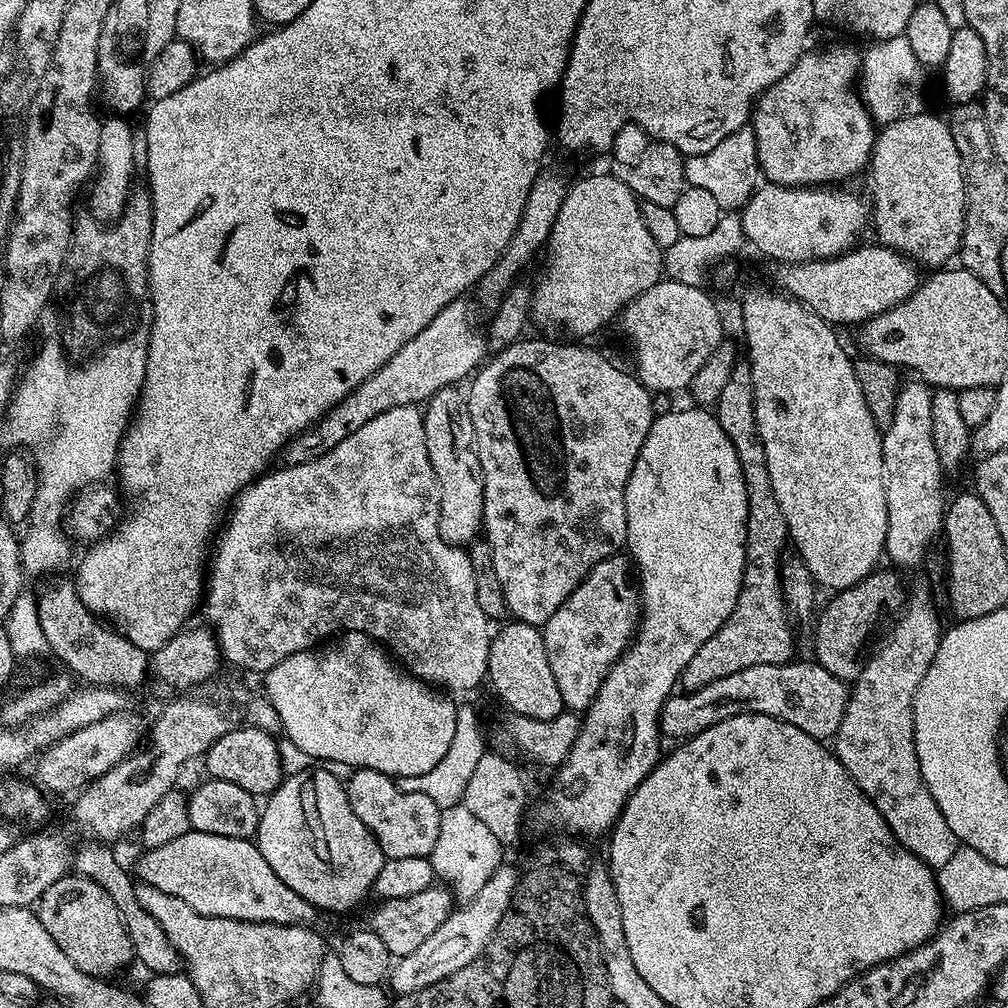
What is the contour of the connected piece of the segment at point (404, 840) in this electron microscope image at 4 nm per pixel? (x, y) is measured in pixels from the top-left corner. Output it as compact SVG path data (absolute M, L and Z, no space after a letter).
M357 768L346 781L348 801L364 823L365 829L376 841L375 847L383 850L387 859L431 857L434 842L438 842L440 814L442 809L425 794L398 790L393 777L378 770Z

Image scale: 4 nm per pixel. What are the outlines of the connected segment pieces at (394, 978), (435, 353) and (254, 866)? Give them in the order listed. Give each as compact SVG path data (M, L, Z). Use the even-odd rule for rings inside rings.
M508 862L501 863L500 868L494 870L490 878L486 878L486 886L482 886L476 896L460 906L464 908L457 907L452 915L446 918L446 922L442 922L442 926L438 926L438 930L434 930L434 934L430 934L426 942L418 946L418 950L410 950L410 954L399 957L393 963L390 969L390 985L392 984L393 988L391 991L405 996L434 982L442 982L442 978L454 974L454 970L462 970L462 966L470 966L474 958L484 953L484 947L495 934L498 922L502 922L520 884L520 877L521 873L515 872Z
M461 298L444 307L435 316L434 322L430 322L426 330L414 334L414 338L410 338L410 342L406 342L406 346L402 346L402 350L398 350L398 354L394 354L382 370L370 374L366 382L346 394L346 398L342 398L342 402L331 408L318 423L293 436L284 447L283 463L291 466L310 462L334 450L342 438L350 438L350 434L366 426L370 418L378 418L378 414L386 414L386 410L394 410L394 406L419 405L428 401L438 390L459 385L459 380L467 381L485 359L486 336L482 331L482 322L480 326L475 310L466 301Z
M187 832L182 838L174 838L174 842L166 842L166 846L149 848L141 851L140 861L134 868L134 876L139 883L149 884L173 898L182 898L186 906L198 910L203 916L214 918L234 918L242 922L262 922L263 924L302 924L315 925L318 910L306 898L294 894L274 870L270 870L270 862L262 858L259 848L251 839L222 838L222 834L206 834L205 832Z

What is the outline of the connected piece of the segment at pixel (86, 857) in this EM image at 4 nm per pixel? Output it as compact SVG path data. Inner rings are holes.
M89 842L75 849L74 852L74 868L81 876L98 882L98 886L102 886L102 890L106 890L114 898L114 906L118 906L118 914L122 914L122 922L126 926L126 930L130 934L130 942L132 950L137 961L141 960L152 974L170 974L171 972L181 971L182 961L178 950L174 950L174 946L170 942L170 938L166 938L166 932L162 930L162 926L158 926L158 922L154 922L154 918L150 918L150 914L146 914L146 909L142 906L142 902L138 902L138 894L136 893L136 884L133 877L116 861L116 856L111 852L109 845L104 842Z

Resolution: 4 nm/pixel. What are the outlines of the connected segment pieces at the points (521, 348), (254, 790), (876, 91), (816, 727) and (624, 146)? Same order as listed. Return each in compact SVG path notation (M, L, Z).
M521 338L506 350L495 353L471 377L472 389L467 389L466 399L470 410L470 422L474 422L476 435L476 453L482 466L484 479L484 523L483 535L490 550L494 550L494 574L498 574L498 582L502 582L502 594L506 598L508 612L519 623L543 626L566 602L566 598L590 574L598 562L617 555L628 543L628 527L626 526L626 482L630 478L630 470L634 470L634 462L646 442L646 434L650 434L650 426L654 419L652 411L653 393L649 392L631 371L623 372L616 364L611 364L600 352L592 348L583 348L580 344L555 344L552 340L528 340Z
M255 726L240 727L229 727L228 732L222 734L222 738L213 742L203 757L202 763L208 767L207 775L211 779L234 782L234 786L242 786L242 790L246 790L251 796L267 798L286 779L283 762L279 756L277 737Z
M895 36L889 40L877 40L871 45L873 48L862 56L862 99L864 106L877 125L883 126L894 122L899 116L911 116L914 112L925 111L924 96L916 87L924 80L926 69L910 50L910 42L902 36Z
M796 663L750 666L746 670L726 674L701 688L685 691L685 696L669 696L660 715L661 733L667 739L669 736L670 739L676 740L672 742L683 742L689 736L696 736L726 718L734 718L743 712L753 712L778 718L782 722L790 722L790 726L806 730L806 734L810 734L810 738L815 740L831 741L848 705L849 685L834 678L830 670L818 663Z
M627 124L618 130L610 149L616 159L614 175L643 202L654 202L654 206L673 208L679 195L685 190L685 157L677 148L661 140L654 140L637 124Z

